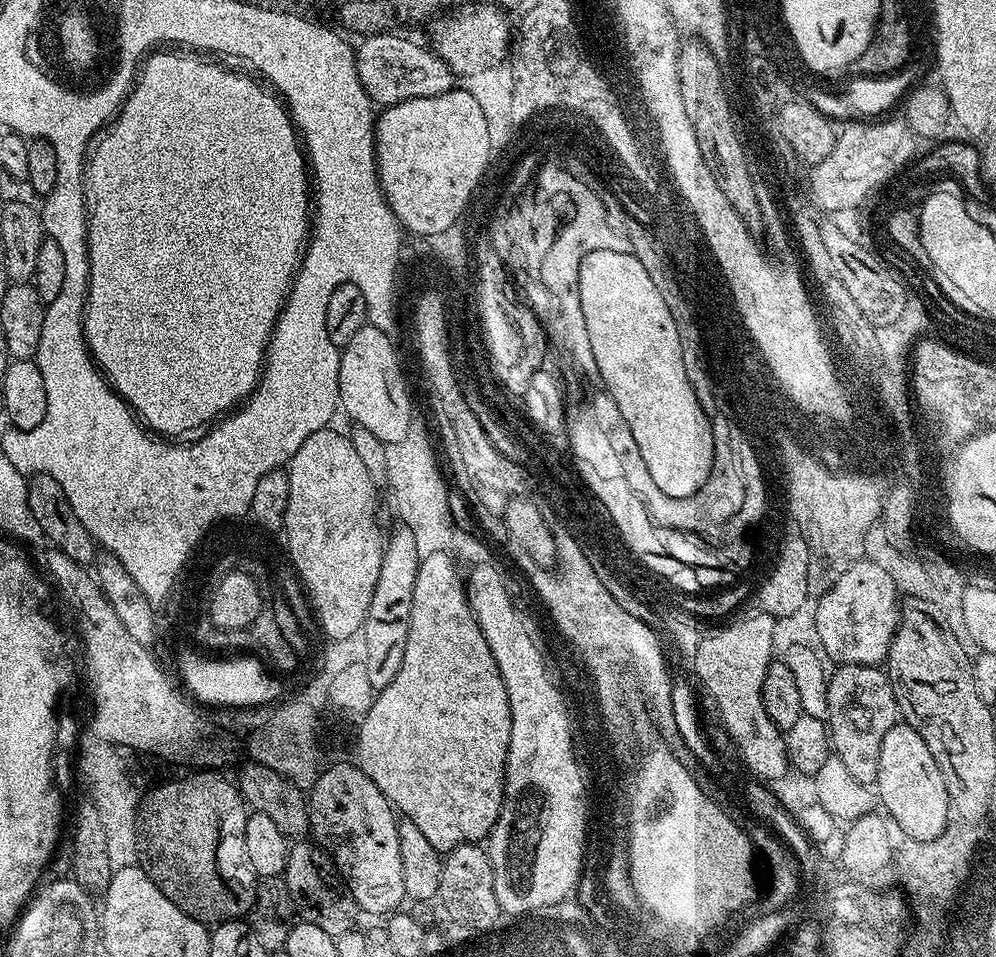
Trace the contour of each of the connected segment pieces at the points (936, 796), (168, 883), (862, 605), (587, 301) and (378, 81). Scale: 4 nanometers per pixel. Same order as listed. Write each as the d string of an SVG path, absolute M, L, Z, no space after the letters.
M897 722L890 730L886 730L886 738L882 738L882 750L878 754L878 774L874 785L878 793L879 803L889 812L896 822L906 830L907 834L918 842L937 841L947 827L950 817L948 813L949 798L942 770L933 754L927 749L922 738L908 724Z
M196 770L193 776L181 780L168 778L157 783L156 789L142 800L138 817L138 848L142 853L142 867L155 882L158 890L174 902L190 918L201 920L206 926L222 924L226 920L247 917L256 897L257 881L251 875L243 876L236 868L223 868L220 860L227 856L244 854L244 831L249 809L239 787L216 770Z
M876 558L855 560L840 577L833 582L831 588L819 597L816 604L816 628L814 635L824 640L828 653L838 657L842 664L874 664L883 665L888 659L891 642L895 638L896 628L900 624L902 596L898 591L889 569Z
M598 254L586 262L574 292L581 298L582 316L592 351L591 363L595 371L596 368L600 371L604 379L603 387L618 404L626 425L630 426L630 433L638 444L646 468L652 468L652 476L656 476L656 484L660 484L664 492L672 492L672 496L692 492L692 488L704 480L704 472L708 472L711 444L715 438L708 437L711 426L704 424L700 408L696 408L686 367L683 366L678 326L671 318L662 294L635 256L614 254Z
M392 30L368 34L355 49L356 70L366 94L373 105L387 106L406 102L410 98L430 98L453 91L454 73L445 60L431 47L423 48L404 36L395 36Z

